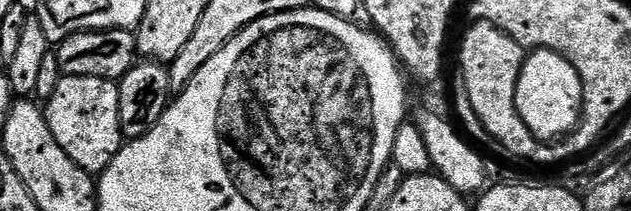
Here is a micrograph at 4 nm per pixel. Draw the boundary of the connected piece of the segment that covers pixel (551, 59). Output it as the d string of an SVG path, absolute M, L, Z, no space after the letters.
M535 50L522 63L514 89L514 103L533 137L558 140L578 125L578 116L582 113L582 81L576 68L572 68L564 56L551 50Z

